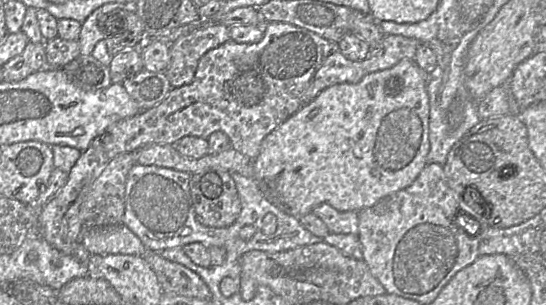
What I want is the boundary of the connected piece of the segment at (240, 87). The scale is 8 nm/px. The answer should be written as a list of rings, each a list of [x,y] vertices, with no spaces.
[[[284,22],[265,24],[264,36],[256,43],[238,43],[228,40],[201,57],[192,83],[172,88],[161,103],[117,122],[91,142],[68,172],[66,184],[40,208],[38,226],[42,236],[61,253],[66,255],[76,253],[84,231],[80,219],[81,203],[99,172],[115,157],[153,144],[175,144],[186,136],[207,139],[212,133],[222,131],[229,137],[232,148],[255,160],[264,138],[310,103],[325,88],[341,83],[358,83],[367,74],[392,68],[403,59],[413,60],[420,45],[421,43],[413,38],[385,35],[379,44],[371,47],[365,59],[352,61],[342,54],[338,42],[327,40],[310,30]]]

